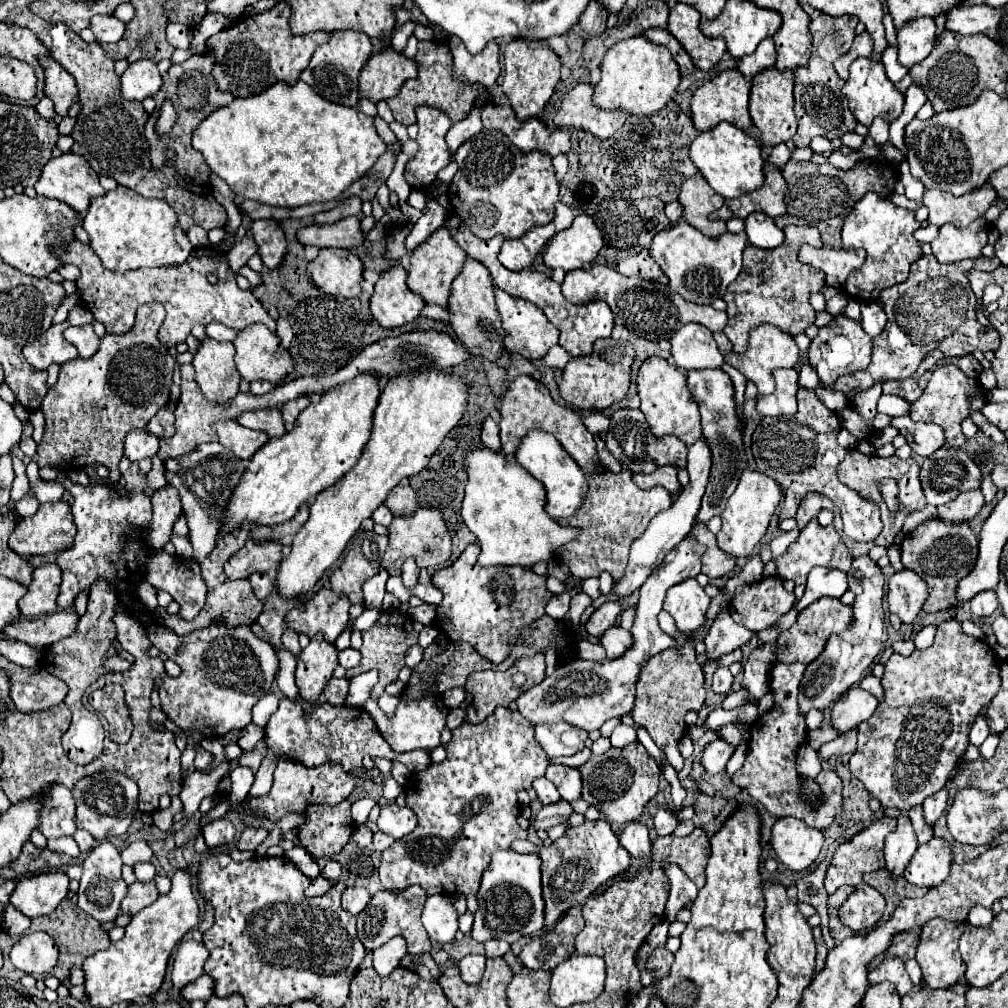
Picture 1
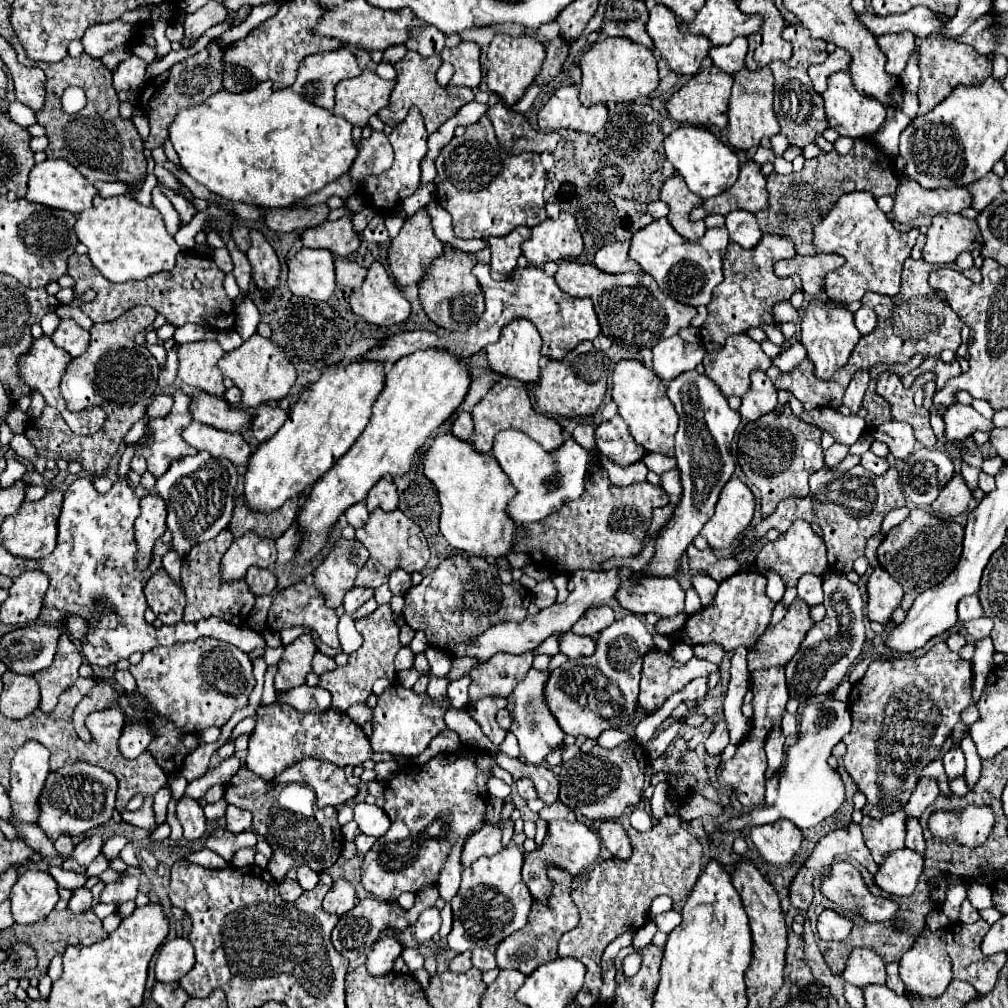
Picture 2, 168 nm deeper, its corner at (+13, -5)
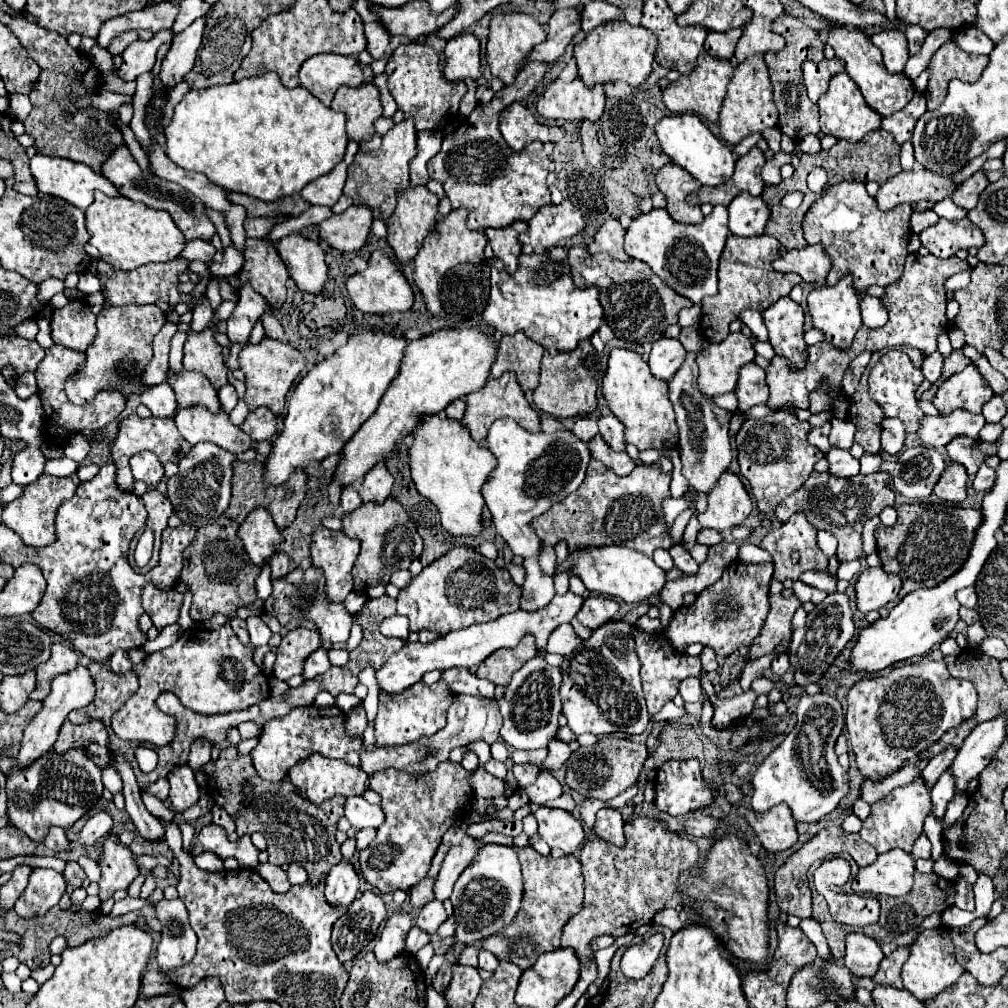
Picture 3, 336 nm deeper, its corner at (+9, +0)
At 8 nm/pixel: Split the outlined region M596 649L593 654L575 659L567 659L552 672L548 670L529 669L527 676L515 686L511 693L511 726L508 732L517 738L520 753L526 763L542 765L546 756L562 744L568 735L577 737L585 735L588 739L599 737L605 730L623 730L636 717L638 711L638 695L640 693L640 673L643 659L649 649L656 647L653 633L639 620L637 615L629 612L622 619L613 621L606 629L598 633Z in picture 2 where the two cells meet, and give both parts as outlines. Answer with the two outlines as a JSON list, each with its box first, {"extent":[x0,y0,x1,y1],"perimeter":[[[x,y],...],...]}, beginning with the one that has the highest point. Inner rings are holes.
[{"extent":[545,612,656,739],"perimeter":[[[629,612],[622,619],[613,621],[606,629],[598,633],[596,649],[593,654],[575,659],[567,659],[560,667],[550,672],[545,686],[547,706],[557,719],[560,729],[568,735],[577,737],[585,735],[588,739],[599,737],[605,730],[623,730],[636,717],[638,711],[638,695],[640,693],[640,673],[643,659],[649,649],[656,647],[653,633],[639,620],[637,615]]]},{"extent":[508,669,566,765],"perimeter":[[[529,669],[527,676],[519,681],[511,693],[513,707],[511,707],[512,720],[508,732],[513,733],[517,738],[520,753],[523,759],[527,761],[526,763],[533,765],[544,764],[546,756],[556,750],[566,736],[563,729],[560,729],[557,719],[549,710],[549,706],[547,706],[545,686],[549,676],[548,670]]]}]

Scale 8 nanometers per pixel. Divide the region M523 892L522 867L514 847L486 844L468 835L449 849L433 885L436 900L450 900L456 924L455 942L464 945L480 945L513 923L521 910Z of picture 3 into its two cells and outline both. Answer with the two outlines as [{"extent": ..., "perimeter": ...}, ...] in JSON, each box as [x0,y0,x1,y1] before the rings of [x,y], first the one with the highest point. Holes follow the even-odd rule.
[{"extent":[433,835,486,903],"perimeter":[[[465,835],[457,845],[449,849],[449,853],[443,859],[441,871],[439,871],[437,880],[433,885],[436,900],[440,900],[442,903],[445,900],[450,900],[455,882],[485,845],[486,843],[479,838]]]},{"extent":[450,844,524,945],"perimeter":[[[486,844],[455,882],[450,902],[455,916],[456,944],[476,945],[504,931],[521,910],[524,881],[521,863],[513,846]]]}]

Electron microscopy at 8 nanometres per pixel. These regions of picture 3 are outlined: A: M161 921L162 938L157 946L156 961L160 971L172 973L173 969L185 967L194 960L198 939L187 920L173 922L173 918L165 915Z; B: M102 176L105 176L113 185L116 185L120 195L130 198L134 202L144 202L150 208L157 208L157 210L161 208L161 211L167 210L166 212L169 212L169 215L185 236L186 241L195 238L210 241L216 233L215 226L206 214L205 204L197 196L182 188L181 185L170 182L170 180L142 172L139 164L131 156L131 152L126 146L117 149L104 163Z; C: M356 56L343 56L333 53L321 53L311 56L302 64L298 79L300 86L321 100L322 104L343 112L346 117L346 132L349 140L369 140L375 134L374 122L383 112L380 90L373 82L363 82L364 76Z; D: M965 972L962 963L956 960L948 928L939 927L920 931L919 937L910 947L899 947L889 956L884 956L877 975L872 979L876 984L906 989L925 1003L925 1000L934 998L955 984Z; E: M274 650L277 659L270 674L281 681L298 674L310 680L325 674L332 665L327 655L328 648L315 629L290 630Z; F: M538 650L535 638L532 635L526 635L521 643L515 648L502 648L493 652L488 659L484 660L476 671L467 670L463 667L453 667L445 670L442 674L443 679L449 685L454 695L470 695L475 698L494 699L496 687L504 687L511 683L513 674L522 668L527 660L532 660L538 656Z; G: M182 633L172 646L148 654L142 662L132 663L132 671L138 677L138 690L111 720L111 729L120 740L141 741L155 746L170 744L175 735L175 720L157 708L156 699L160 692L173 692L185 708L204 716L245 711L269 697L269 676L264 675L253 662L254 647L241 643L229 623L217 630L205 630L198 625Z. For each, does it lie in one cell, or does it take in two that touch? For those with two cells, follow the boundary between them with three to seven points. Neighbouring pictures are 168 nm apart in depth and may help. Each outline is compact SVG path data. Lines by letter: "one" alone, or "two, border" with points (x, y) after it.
A: one
B: one
C: two, border (364, 83), (341, 85), (332, 97), (330, 106)
D: two, border (908, 947), (909, 955), (902, 964), (900, 971), (904, 988)
E: two, border (323, 645), (318, 647), (304, 661), (302, 674)
F: two, border (475, 672), (478, 677), (490, 680), (496, 686)
G: one

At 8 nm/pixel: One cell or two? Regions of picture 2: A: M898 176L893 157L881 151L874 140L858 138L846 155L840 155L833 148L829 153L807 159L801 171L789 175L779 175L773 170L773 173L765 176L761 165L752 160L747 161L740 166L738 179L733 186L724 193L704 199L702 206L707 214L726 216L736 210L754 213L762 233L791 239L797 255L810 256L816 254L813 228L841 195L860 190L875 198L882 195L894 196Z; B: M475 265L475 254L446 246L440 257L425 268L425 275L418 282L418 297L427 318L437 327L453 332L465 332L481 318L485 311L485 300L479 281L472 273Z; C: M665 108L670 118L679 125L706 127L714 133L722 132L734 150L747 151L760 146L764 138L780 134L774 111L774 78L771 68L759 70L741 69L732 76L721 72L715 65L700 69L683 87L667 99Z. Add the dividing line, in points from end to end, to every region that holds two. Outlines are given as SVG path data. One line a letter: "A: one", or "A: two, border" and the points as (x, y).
A: two, border (766, 176), (766, 207), (755, 213)
B: one
C: two, border (732, 76), (727, 105), (724, 133)

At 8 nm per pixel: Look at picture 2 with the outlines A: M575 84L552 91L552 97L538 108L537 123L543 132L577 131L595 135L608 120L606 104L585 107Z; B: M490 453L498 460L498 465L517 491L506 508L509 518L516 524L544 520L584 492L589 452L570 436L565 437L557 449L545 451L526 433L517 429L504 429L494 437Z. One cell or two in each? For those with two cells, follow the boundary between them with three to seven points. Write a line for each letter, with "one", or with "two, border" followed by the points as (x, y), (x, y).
A: one
B: one

